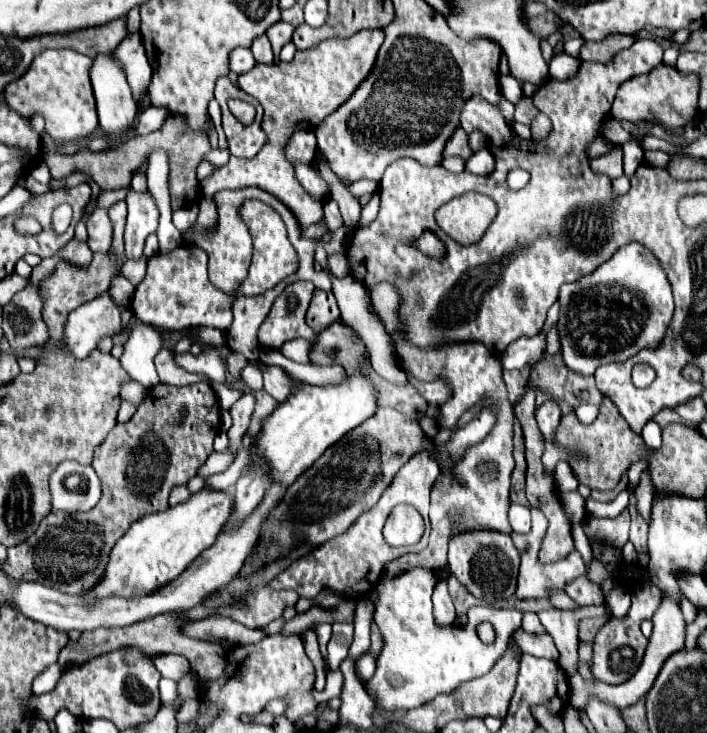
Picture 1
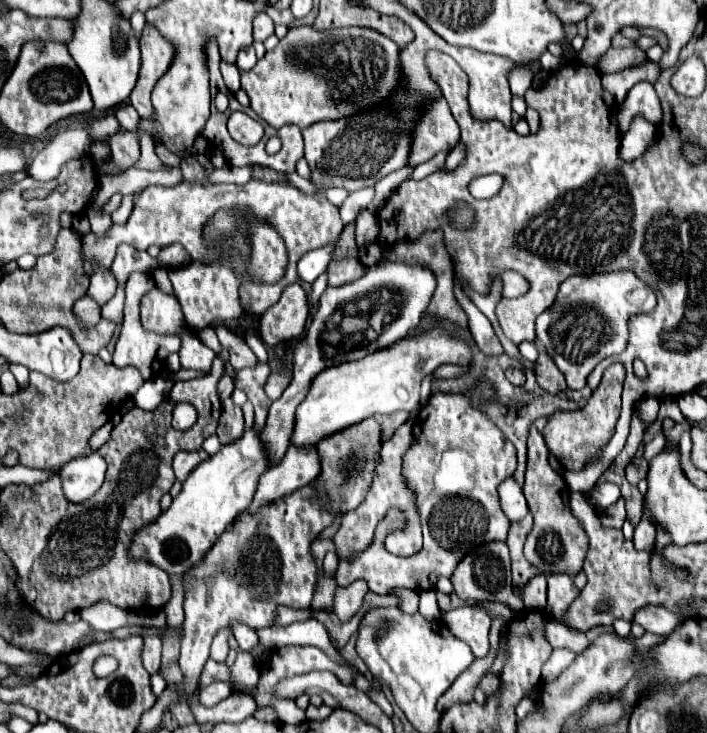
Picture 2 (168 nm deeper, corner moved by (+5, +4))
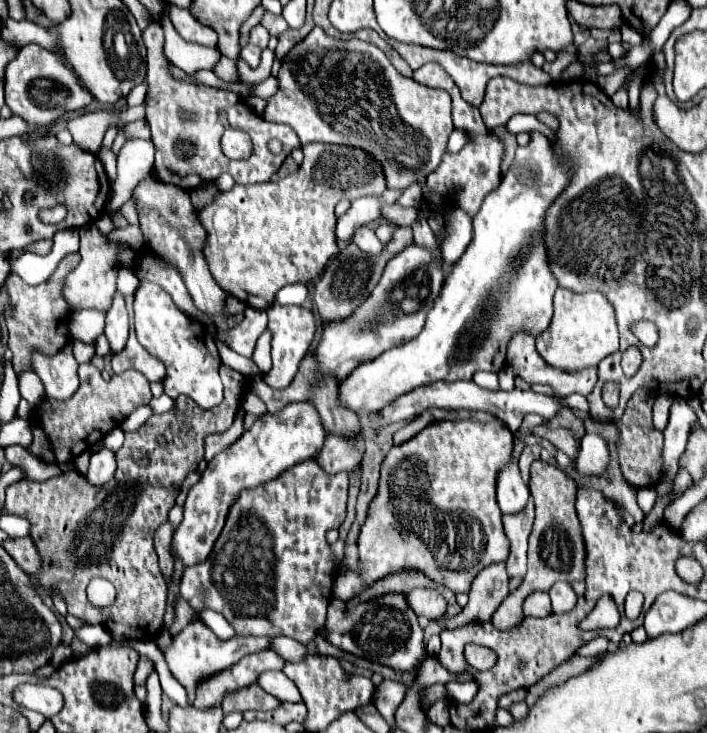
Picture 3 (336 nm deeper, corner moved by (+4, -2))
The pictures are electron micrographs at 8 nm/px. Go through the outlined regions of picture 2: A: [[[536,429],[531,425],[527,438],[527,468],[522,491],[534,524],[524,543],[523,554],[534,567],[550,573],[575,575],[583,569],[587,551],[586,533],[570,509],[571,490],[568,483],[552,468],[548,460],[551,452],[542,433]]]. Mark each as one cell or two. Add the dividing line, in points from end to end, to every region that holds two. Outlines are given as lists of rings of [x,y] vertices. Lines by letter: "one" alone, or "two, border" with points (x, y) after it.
A: one

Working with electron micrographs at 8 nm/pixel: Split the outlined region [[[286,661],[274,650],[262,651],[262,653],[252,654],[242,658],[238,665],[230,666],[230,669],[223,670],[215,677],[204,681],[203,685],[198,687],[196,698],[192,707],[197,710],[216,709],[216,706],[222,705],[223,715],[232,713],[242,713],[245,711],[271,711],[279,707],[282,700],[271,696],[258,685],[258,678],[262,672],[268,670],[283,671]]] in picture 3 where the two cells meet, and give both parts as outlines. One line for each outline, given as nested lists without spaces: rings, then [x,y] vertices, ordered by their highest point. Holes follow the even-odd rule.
[[[271,649],[243,657],[238,665],[230,666],[230,669],[204,681],[196,691],[192,707],[197,710],[216,709],[216,706],[222,705],[228,693],[235,693],[258,683],[262,672],[283,671],[285,664],[285,659]]]
[[[258,683],[235,693],[228,693],[222,702],[223,715],[245,711],[271,711],[279,707],[282,700],[265,692]]]

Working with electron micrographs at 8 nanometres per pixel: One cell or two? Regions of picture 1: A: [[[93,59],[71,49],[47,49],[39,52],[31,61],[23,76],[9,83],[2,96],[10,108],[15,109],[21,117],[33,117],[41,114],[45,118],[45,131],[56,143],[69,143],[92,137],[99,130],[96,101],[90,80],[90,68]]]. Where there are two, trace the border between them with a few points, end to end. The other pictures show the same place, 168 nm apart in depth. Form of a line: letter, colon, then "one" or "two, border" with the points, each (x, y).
A: one

